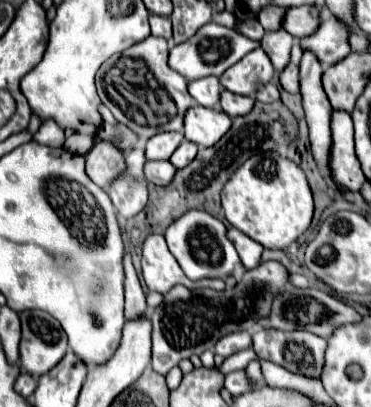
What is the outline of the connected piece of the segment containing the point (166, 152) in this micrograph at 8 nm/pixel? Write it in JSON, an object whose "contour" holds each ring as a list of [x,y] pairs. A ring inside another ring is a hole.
{"contour":[[[160,132],[146,142],[146,160],[168,160],[184,140],[180,132]]]}

